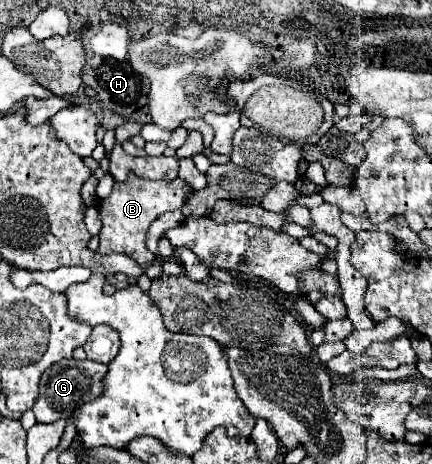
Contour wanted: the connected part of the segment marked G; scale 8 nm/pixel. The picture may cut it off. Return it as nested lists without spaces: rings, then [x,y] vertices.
[[[65,359],[55,363],[55,367],[49,367],[41,377],[41,395],[33,407],[33,413],[39,423],[53,423],[57,419],[69,419],[75,409],[79,409],[83,403],[89,403],[103,395],[103,377],[107,375],[107,365],[75,359]]]

